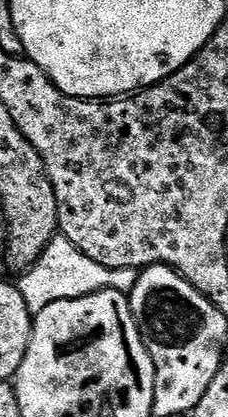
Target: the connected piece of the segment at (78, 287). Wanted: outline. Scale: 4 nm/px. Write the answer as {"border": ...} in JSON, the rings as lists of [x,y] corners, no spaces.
{"border":[[[57,235],[50,239],[46,251],[42,251],[40,258],[19,278],[18,284],[22,299],[26,299],[26,307],[35,315],[42,311],[42,307],[50,307],[50,303],[78,299],[103,289],[129,294],[136,282],[136,274],[137,270],[134,269],[102,267],[102,263],[94,263],[90,255],[82,255],[82,251],[74,247],[70,239]]]}

